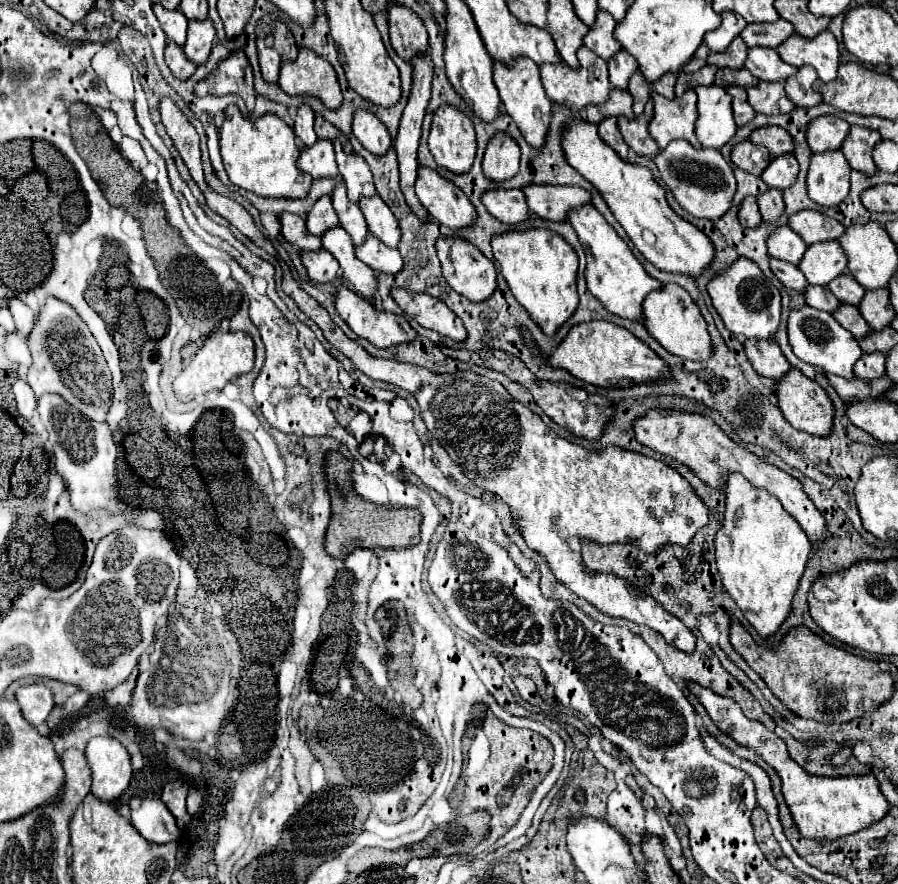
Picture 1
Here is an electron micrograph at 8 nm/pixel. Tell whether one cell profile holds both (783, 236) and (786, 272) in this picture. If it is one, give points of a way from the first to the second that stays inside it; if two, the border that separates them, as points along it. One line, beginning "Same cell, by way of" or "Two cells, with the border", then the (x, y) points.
Two cells, with the border (770, 256), (776, 259), (781, 259), (781, 262), (793, 263), (794, 265), (798, 266)

